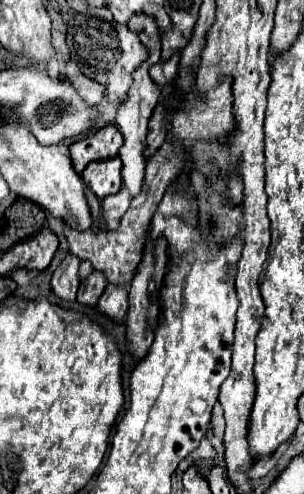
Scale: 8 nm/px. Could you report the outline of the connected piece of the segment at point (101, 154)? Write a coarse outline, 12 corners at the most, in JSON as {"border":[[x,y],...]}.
{"border":[[113,123],[69,147],[75,171],[115,157],[123,135]]}

